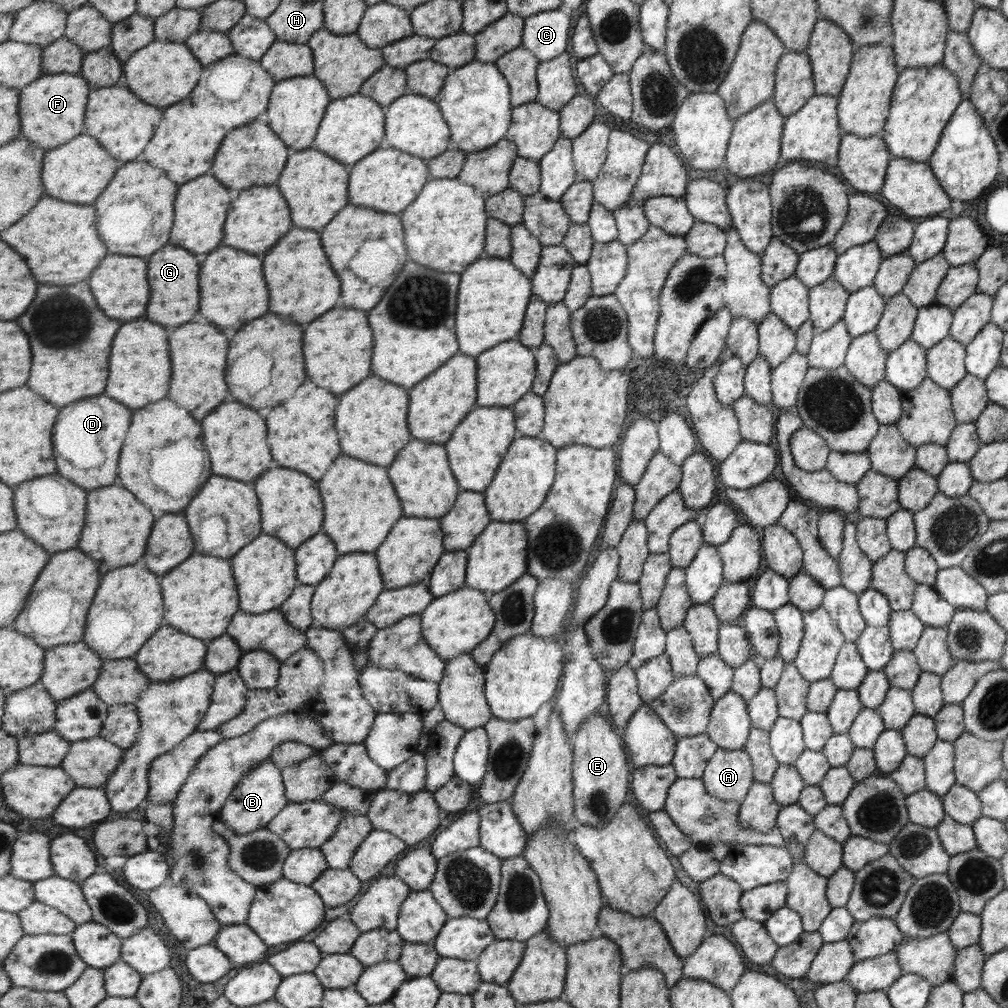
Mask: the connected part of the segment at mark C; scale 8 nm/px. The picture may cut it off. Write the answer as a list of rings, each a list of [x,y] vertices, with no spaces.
[[[549,10],[526,18],[524,48],[542,61],[552,61],[571,50],[574,30],[569,11]]]

